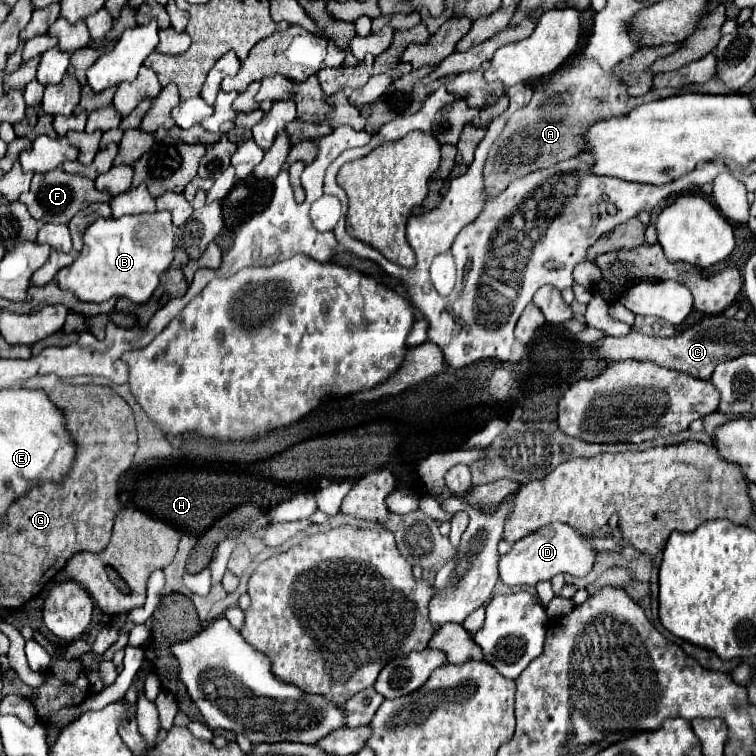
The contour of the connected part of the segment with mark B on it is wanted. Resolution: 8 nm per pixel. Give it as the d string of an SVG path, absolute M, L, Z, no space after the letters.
M155 211L154 213L143 213L139 215L123 215L119 219L109 217L103 219L99 217L95 223L91 223L85 233L83 233L83 249L79 251L77 259L69 265L63 267L57 275L55 281L59 289L67 289L75 293L81 301L89 303L103 303L111 297L125 297L133 303L147 303L153 291L159 285L159 277L163 271L173 261L173 223L171 223L171 213L169 211Z

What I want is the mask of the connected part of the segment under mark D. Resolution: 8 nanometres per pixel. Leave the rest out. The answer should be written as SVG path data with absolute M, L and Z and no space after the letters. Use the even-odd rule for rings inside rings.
M553 523L547 525L531 537L523 537L517 541L507 555L499 557L499 579L509 587L521 587L521 585L537 585L539 581L549 581L557 573L571 573L577 577L583 577L591 571L595 563L595 547L591 539L581 537L577 531L573 531L569 525Z

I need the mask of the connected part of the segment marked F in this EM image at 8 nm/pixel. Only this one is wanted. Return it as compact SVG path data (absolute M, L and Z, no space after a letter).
M55 169L49 173L35 173L33 181L31 181L31 189L27 193L23 193L19 197L19 201L23 205L27 205L33 219L37 219L41 225L45 225L45 223L69 223L69 219L75 213L79 213L81 209L85 209L89 203L109 201L109 193L97 191L95 183L87 177L69 175L63 169Z

